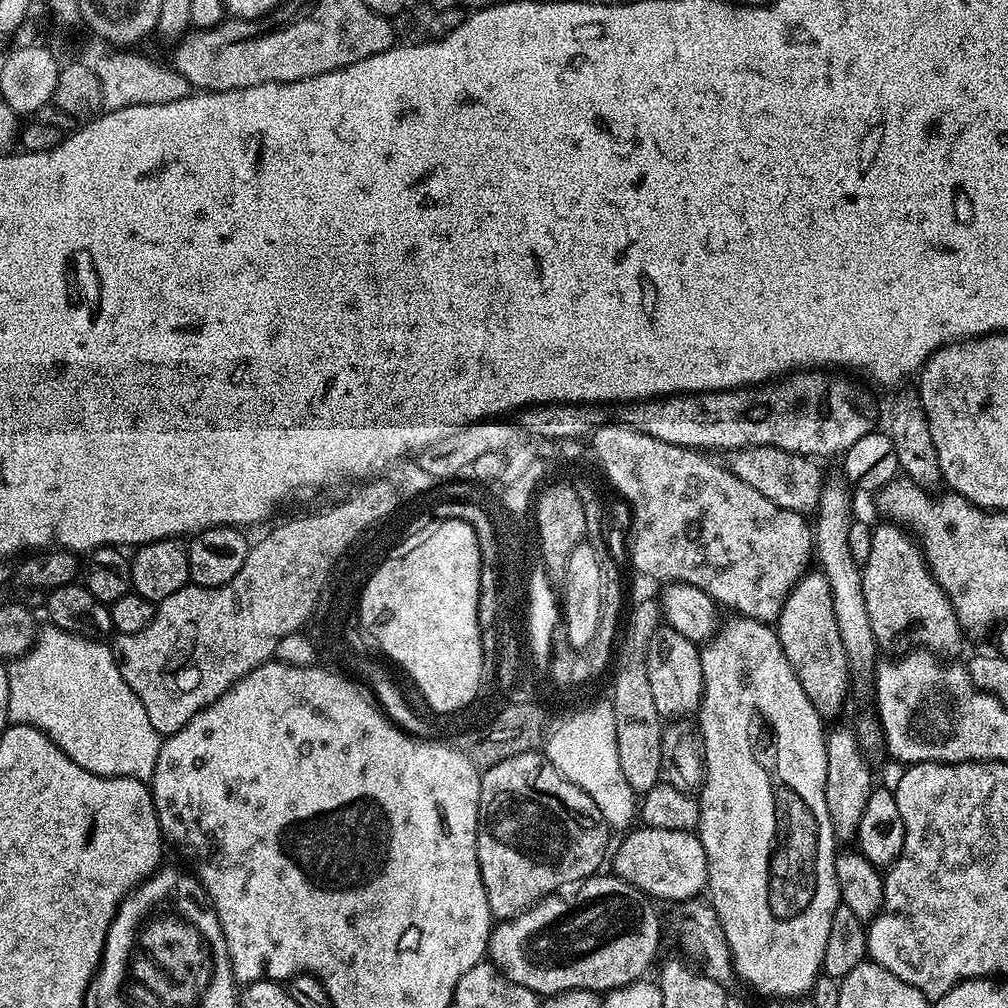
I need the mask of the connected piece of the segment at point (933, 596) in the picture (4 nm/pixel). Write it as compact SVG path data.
M880 522L880 525L872 528L870 558L866 558L861 576L866 614L869 615L870 626L881 649L890 647L892 640L897 640L904 650L927 650L940 658L955 657L952 655L959 650L960 636L962 637L960 623L954 614L952 603L946 598L946 594L924 563L923 552L905 529L891 522Z

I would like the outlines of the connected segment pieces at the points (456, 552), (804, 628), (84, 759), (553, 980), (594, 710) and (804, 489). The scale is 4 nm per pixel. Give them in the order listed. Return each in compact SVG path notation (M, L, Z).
M442 520L440 531L428 543L420 545L404 561L392 560L377 571L359 602L364 610L364 623L376 633L374 641L407 665L420 681L436 708L455 708L464 704L476 690L480 674L480 648L476 639L476 546L475 530L465 521Z
M805 575L788 595L776 621L776 629L786 658L798 682L802 682L802 690L806 690L806 698L810 698L818 715L829 718L843 710L844 699L850 696L850 677L829 584L823 575L812 575Z
M55 626L47 627L41 627L37 631L31 648L24 655L15 657L7 665L9 721L12 724L29 724L37 728L38 731L45 732L69 758L74 762L78 762L78 766L82 766L82 770L90 770L99 776L129 776L135 780L151 781L154 774L154 762L158 762L158 750L162 743L162 737L160 733L154 730L154 726L150 726L150 718L146 715L146 706L142 706L142 702L138 702L138 694L134 694L134 690L130 690L130 686L126 686L126 682L116 665L116 659L112 656L111 647L107 643L91 640L85 636L79 636Z
M604 875L588 877L569 900L564 894L545 896L525 912L499 921L493 927L486 956L504 979L543 998L575 988L607 994L613 988L633 984L647 973L644 971L651 966L660 946L660 920L652 909L653 901L619 876Z
M611 703L592 704L589 708L573 711L572 714L572 724L564 724L560 732L551 734L550 761L555 761L556 770L574 782L574 786L594 798L609 829L631 829L634 824L632 815L635 817L638 812L638 796L626 778L622 778L622 770L618 766L618 742Z
M754 446L753 448L738 448L727 453L728 471L734 473L746 486L754 486L762 498L770 498L778 506L786 510L815 513L819 502L819 494L826 483L825 477L820 477L820 468L815 459L800 456L798 453L788 453L781 448L770 446Z

